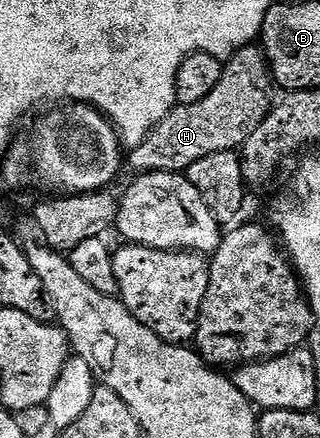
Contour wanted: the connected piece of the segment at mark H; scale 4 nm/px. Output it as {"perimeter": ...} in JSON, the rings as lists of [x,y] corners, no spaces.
{"perimeter":[[[259,45],[243,47],[226,60],[221,81],[208,96],[201,97],[201,101],[193,101],[193,105],[179,103],[147,134],[140,147],[130,148],[129,167],[131,163],[135,173],[186,173],[193,161],[201,161],[201,157],[209,157],[209,153],[242,148],[253,129],[257,129],[257,125],[261,125],[271,112],[271,87],[273,80],[267,52]]]}

